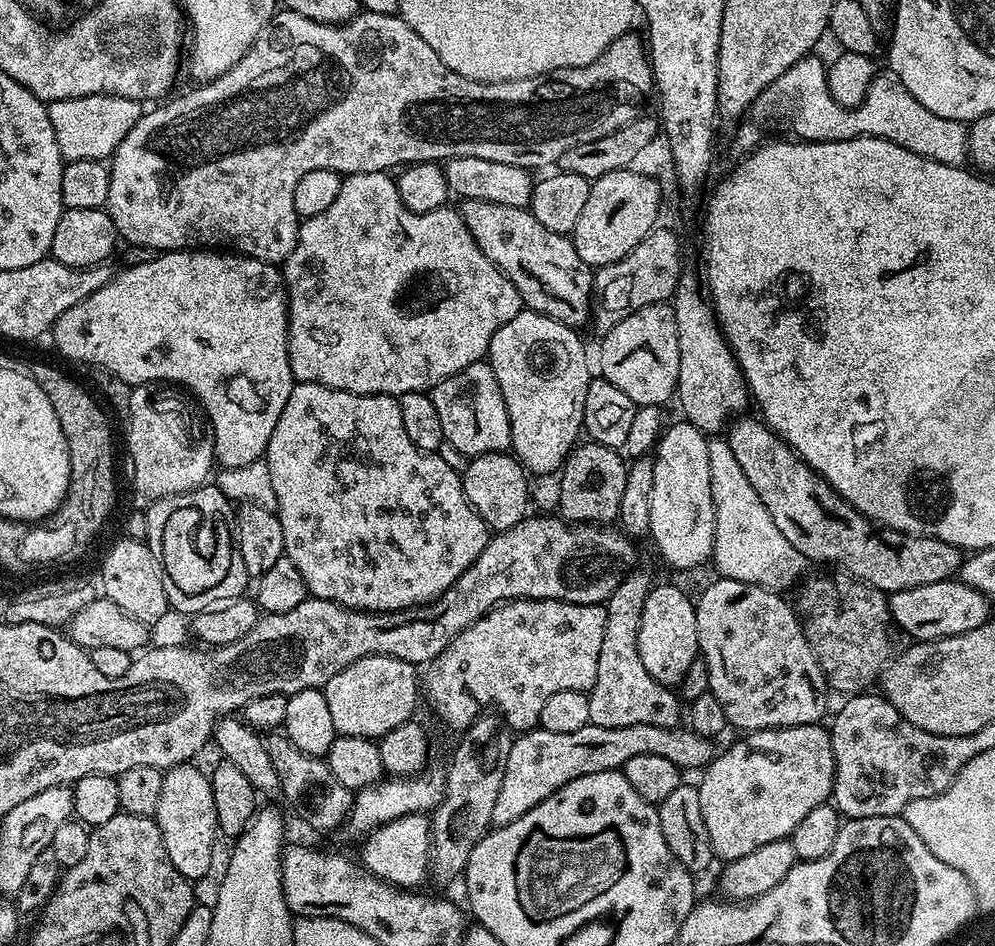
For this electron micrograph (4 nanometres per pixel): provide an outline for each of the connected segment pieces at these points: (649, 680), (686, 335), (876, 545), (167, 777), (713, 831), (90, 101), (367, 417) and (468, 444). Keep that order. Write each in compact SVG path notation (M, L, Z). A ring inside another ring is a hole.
M633 570L604 604L606 634L602 638L602 651L598 654L598 678L594 678L594 686L588 692L590 718L598 726L675 728L681 723L682 704L677 693L669 685L658 683L650 670L642 666L642 658L638 654L638 626L642 626L642 606L646 606L648 592L653 586L654 580L646 573Z
M688 270L681 271L676 295L671 301L676 311L678 334L678 382L676 396L680 408L684 411L683 419L705 434L716 434L725 427L727 418L743 413L750 404L748 383L742 374L731 346L725 340L720 324L716 320L716 311L712 309L711 299L702 283L701 277Z
M741 415L727 425L730 451L738 466L742 466L742 474L746 474L750 486L754 486L754 494L762 498L766 514L774 518L774 526L778 526L782 538L801 552L805 561L841 564L849 577L885 594L950 580L959 573L966 559L961 549L929 536L910 536L907 532L891 530L872 532L873 521L828 487L767 424L748 415Z
M195 763L177 764L164 772L162 796L158 798L156 824L160 827L162 842L170 862L187 880L199 882L212 868L212 855L216 852L216 811L212 781L207 771L195 768Z
M823 723L799 724L789 728L761 728L759 732L748 732L741 735L737 744L732 744L724 753L713 755L708 767L703 769L701 780L698 780L700 790L700 801L702 802L702 822L706 822L706 834L710 834L710 846L717 857L721 856L721 861L737 860L742 858L742 854L750 854L750 850L758 850L758 846L766 846L766 842L783 840L791 837L794 826L814 810L814 806L825 803L831 797L832 784L836 780L836 763L834 762L834 750L832 749L831 731Z
M90 94L89 96L71 96L54 100L48 104L50 126L54 126L54 138L58 138L58 150L65 161L102 160L107 161L115 152L118 142L130 134L134 122L142 115L141 101Z
M293 383L290 398L286 398L286 406L282 406L282 414L270 434L266 463L270 470L270 482L274 486L275 513L280 517L282 526L284 555L294 562L298 574L302 574L302 582L306 582L309 597L329 600L359 612L400 612L403 608L429 604L431 600L437 600L447 588L454 586L454 582L474 563L478 554L486 550L490 529L466 498L461 473L457 469L455 472L442 457L435 452L418 450L418 446L410 442L406 429L402 427L400 401L395 396L359 396L353 392L339 392L325 384Z
M479 360L466 366L466 370L458 370L458 374L450 374L450 378L432 387L430 395L442 421L442 434L449 449L452 447L454 451L461 452L464 458L511 449L506 402L502 398L498 378L494 378L494 370L487 362Z

